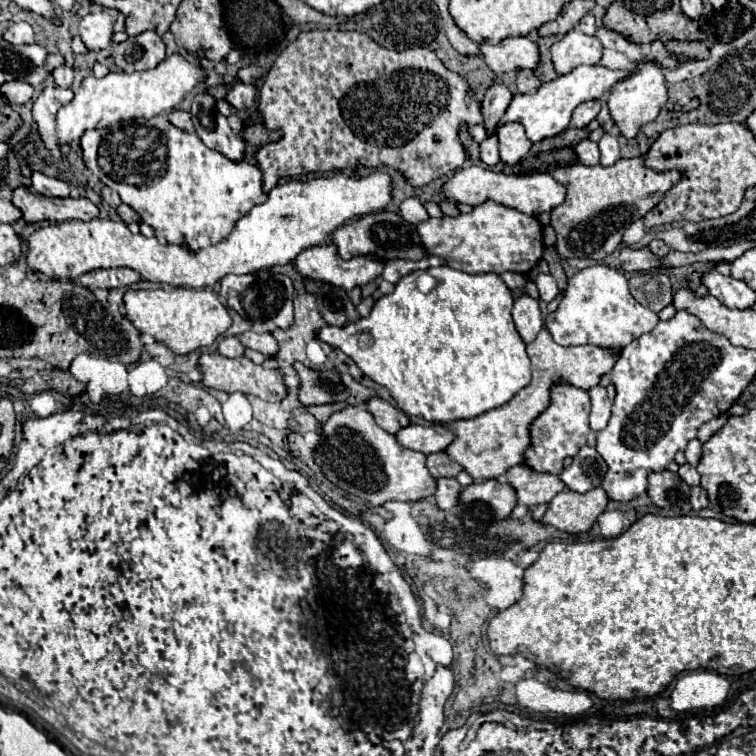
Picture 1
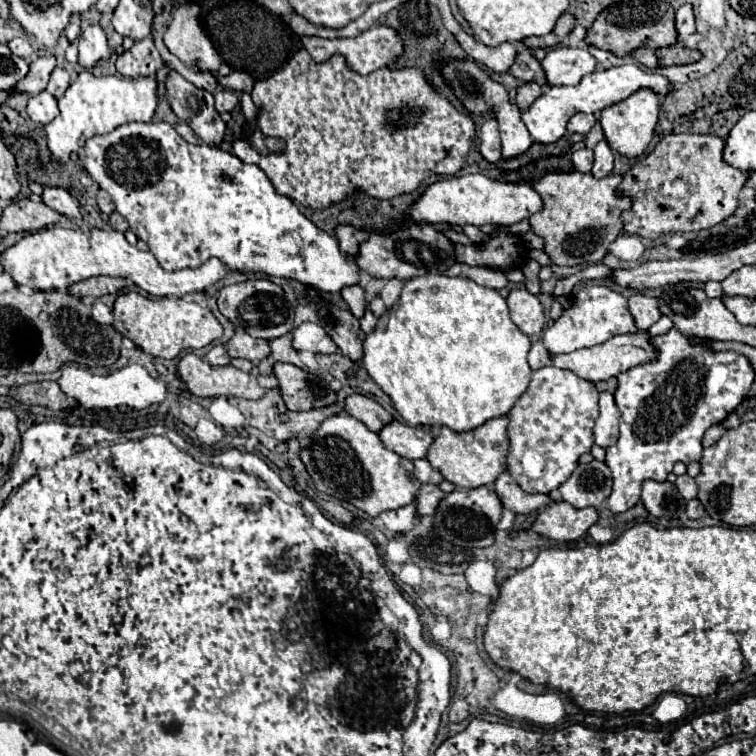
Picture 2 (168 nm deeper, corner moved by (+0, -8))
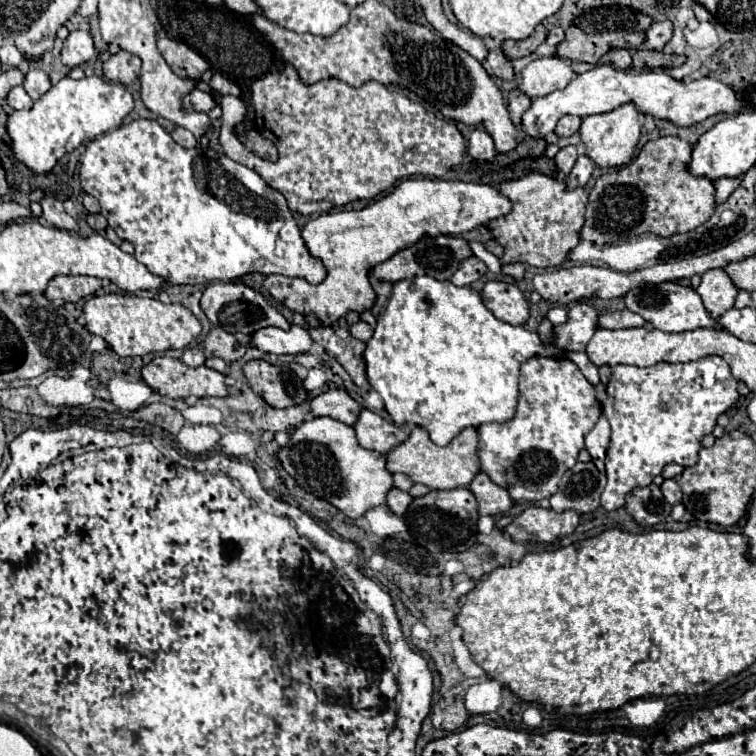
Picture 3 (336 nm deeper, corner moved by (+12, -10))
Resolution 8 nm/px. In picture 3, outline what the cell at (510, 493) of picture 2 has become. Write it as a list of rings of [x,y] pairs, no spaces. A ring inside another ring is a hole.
[[[478,473],[474,477],[474,481],[470,483],[470,491],[478,499],[480,515],[502,517],[502,515],[506,515],[514,507],[514,501],[508,495],[508,491],[504,487],[496,485],[486,473]]]

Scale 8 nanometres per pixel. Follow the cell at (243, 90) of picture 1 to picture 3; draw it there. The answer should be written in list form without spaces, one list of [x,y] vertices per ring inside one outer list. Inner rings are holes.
[[[194,89],[190,95],[184,97],[184,109],[186,111],[202,111],[202,113],[208,113],[214,107],[216,107],[214,97],[210,93],[200,91],[200,89]]]

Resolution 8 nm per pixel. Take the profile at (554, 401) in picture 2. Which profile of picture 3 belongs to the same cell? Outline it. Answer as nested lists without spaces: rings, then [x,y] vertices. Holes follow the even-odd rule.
[[[534,357],[520,367],[520,397],[516,415],[504,423],[486,423],[478,427],[478,455],[480,467],[490,479],[504,487],[514,501],[540,501],[552,497],[562,475],[574,467],[580,449],[584,449],[584,437],[590,433],[594,423],[600,417],[596,407],[594,387],[586,381],[580,369],[570,359],[552,359],[552,357]]]

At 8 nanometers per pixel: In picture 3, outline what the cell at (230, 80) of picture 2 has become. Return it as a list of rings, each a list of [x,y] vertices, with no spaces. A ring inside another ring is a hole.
[[[214,73],[214,77],[210,79],[208,85],[210,85],[212,91],[218,93],[218,95],[240,95],[240,87],[238,87],[236,83],[228,81],[226,77],[222,77],[220,73]]]

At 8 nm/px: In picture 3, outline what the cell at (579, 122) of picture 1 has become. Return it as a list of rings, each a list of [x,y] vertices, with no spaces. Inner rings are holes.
[[[564,115],[564,117],[558,121],[558,125],[556,125],[554,133],[556,133],[558,137],[570,137],[572,133],[576,133],[576,131],[580,129],[580,123],[582,123],[582,119],[580,119],[580,117]]]

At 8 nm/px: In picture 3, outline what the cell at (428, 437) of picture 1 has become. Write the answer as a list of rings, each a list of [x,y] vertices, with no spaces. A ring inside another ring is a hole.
[[[368,409],[360,411],[360,419],[354,425],[354,429],[356,429],[358,443],[364,449],[372,449],[382,455],[390,453],[396,445],[400,445],[408,439],[408,435],[398,425],[382,419],[380,415],[376,415]]]

